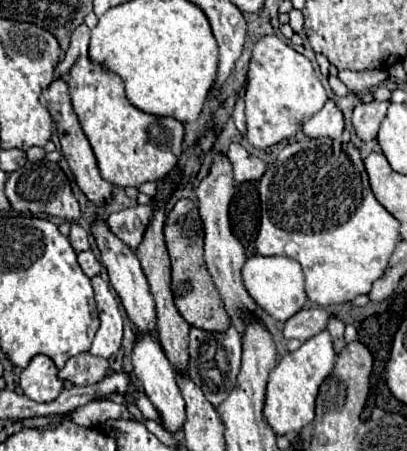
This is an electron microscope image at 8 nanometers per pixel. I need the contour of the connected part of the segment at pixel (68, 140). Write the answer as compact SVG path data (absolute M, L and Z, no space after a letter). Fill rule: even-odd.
M54 80L54 82L42 92L40 102L48 108L48 112L50 112L52 118L56 120L56 130L58 130L62 154L64 154L64 158L68 160L68 166L70 166L70 170L72 170L72 174L74 174L74 178L76 178L78 188L80 188L80 190L86 194L86 198L88 198L90 202L94 202L96 206L102 206L104 202L112 200L112 196L114 196L114 194L112 194L112 188L114 188L114 186L100 176L100 170L98 170L98 166L96 166L96 158L94 158L94 152L92 152L92 148L90 148L90 142L88 142L88 138L86 138L80 122L78 122L78 116L76 116L74 108L72 108L66 82L64 82L64 80Z

